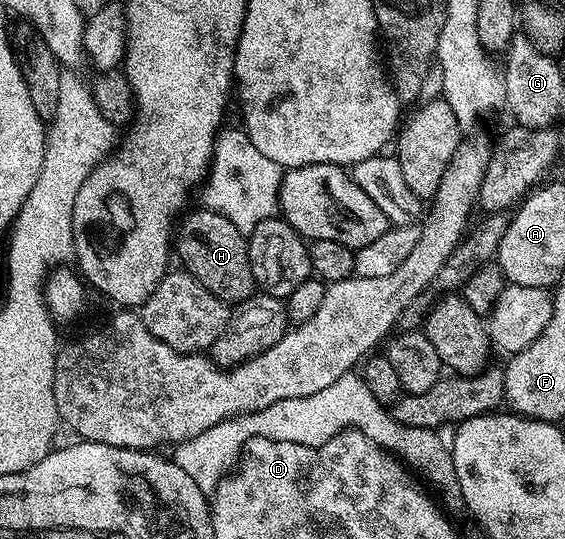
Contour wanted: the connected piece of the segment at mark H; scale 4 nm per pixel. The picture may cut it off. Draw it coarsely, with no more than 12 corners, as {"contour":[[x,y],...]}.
{"contour":[[188,209],[173,250],[213,296],[256,293],[247,238],[225,216]]}

